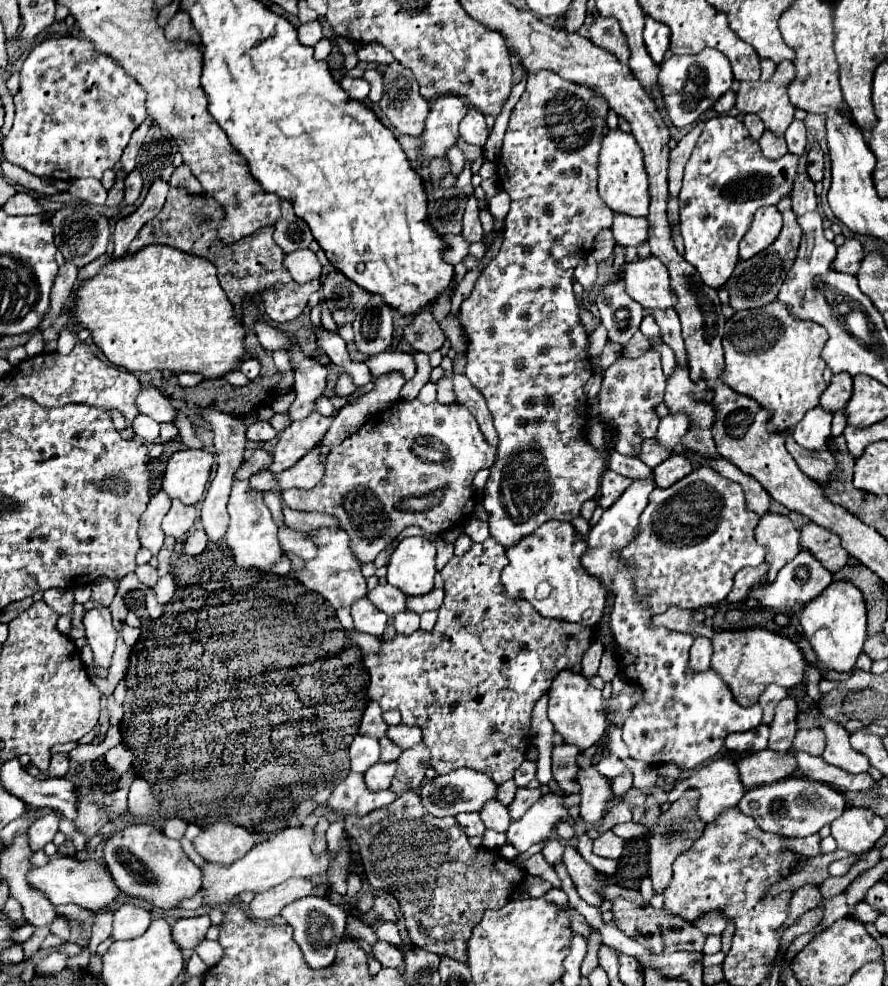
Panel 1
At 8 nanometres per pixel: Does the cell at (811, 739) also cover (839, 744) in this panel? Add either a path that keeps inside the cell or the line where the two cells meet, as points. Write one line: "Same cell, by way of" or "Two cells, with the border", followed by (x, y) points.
Two cells, with the border (819, 726), (823, 729), (823, 732), (826, 736), (825, 751), (823, 752), (823, 755), (821, 757)

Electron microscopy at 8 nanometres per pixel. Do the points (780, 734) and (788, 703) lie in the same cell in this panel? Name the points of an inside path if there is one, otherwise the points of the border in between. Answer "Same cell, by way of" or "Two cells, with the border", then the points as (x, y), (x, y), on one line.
Same cell, by way of (780, 731)

